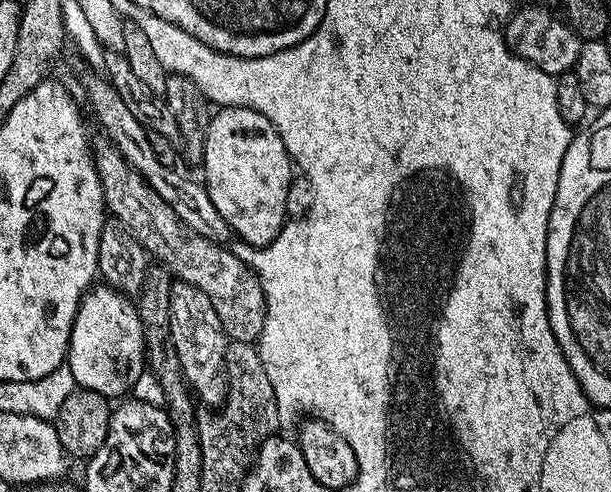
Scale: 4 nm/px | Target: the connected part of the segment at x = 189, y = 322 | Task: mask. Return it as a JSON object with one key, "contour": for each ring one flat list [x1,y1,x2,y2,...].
{"contour":[[175,281,170,288,170,327,171,342,176,348,182,374,193,397,199,403,202,401,203,407,220,407,227,392,227,375,223,366,228,339,220,324,220,316,216,316,216,308,212,308,212,300,208,300,200,288,192,288,192,284,187,282]]}

